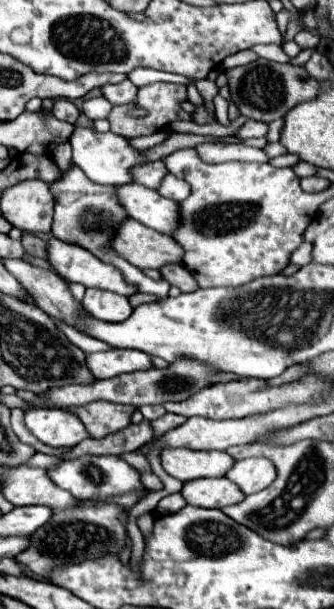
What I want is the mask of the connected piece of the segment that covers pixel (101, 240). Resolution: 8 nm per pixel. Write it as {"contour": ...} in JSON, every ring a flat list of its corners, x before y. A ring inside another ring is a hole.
{"contour":[[73,167,71,171,63,173,61,181,51,183,51,191,55,195,55,219,53,219,51,231,57,239,67,241,67,243,77,243,77,245,85,247,87,251,91,251,95,257,103,259,105,263,113,263,125,275,127,283,137,285,141,293,153,293,159,297,167,297,171,285,165,279,159,279,159,281,149,279,141,269,133,267,131,263,127,263,125,259,121,259,117,253,113,253,109,249,111,239,117,231,117,225,123,219,127,219,125,211,121,211,121,207,117,207,117,199,113,199,113,187,93,183,91,179,85,177,85,173,79,171,79,167]]}

